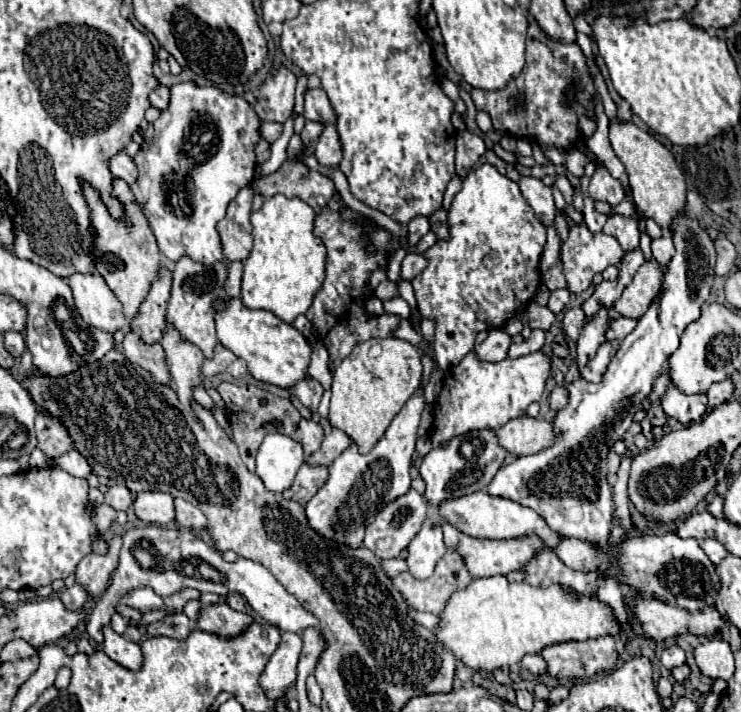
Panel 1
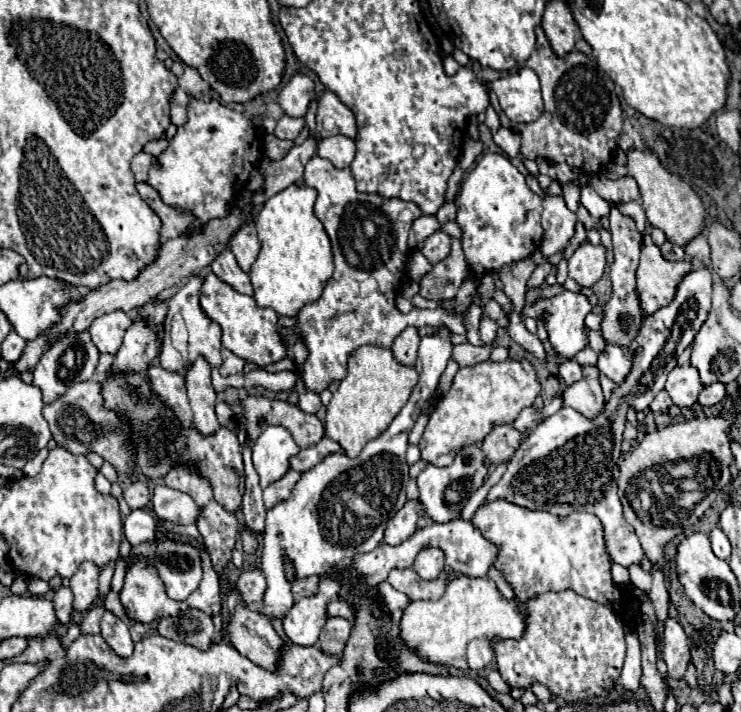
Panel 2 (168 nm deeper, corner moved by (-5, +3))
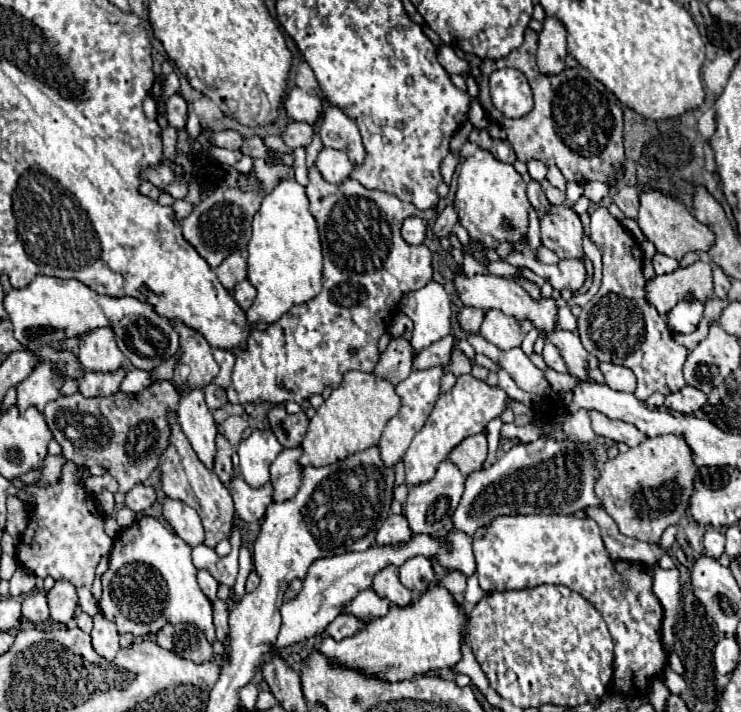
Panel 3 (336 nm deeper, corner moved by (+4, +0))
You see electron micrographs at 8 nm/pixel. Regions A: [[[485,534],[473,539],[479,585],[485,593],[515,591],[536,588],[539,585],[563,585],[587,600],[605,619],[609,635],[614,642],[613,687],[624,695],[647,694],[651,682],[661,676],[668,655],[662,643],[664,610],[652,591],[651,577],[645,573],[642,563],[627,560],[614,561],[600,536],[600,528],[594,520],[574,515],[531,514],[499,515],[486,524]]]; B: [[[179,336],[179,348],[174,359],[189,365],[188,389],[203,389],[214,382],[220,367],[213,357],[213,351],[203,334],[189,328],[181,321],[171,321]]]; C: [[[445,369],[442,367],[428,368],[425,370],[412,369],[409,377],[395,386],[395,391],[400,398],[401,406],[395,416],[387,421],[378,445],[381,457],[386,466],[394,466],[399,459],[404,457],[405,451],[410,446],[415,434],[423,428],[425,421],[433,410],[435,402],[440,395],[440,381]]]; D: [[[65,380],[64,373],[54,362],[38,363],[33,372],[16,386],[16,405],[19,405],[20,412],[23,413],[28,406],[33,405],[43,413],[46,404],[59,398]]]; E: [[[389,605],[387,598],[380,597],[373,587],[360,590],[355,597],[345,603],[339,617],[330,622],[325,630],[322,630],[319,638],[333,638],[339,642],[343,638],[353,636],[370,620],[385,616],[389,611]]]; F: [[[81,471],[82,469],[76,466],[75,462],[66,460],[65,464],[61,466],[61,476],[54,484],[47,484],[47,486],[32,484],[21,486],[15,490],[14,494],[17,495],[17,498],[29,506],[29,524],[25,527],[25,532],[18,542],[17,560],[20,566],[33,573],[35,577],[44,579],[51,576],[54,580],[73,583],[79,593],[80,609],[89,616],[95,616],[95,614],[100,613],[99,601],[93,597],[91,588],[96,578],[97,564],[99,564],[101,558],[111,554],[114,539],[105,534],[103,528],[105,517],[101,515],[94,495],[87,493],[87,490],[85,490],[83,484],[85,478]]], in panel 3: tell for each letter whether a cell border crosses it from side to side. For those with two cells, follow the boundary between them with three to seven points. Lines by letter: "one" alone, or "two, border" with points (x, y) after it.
A: one
B: one
C: one
D: one
E: two, border (339, 613), (354, 615), (365, 623)
F: one

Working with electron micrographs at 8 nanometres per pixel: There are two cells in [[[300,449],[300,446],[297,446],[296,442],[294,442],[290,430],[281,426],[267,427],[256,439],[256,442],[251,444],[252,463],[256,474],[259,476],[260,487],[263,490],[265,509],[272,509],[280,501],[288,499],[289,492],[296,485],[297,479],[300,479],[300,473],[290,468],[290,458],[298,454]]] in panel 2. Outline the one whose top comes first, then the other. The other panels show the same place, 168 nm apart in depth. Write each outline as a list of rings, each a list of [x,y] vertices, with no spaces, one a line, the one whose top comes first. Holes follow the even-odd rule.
[[[270,426],[260,434],[251,444],[251,450],[252,463],[262,490],[286,474],[290,468],[290,458],[300,449],[286,427]]]
[[[288,468],[284,476],[281,476],[280,479],[264,488],[263,503],[265,509],[272,509],[272,507],[280,503],[280,501],[288,499],[289,492],[291,492],[294,485],[296,485],[297,479],[300,479],[300,473],[294,471],[294,469]]]

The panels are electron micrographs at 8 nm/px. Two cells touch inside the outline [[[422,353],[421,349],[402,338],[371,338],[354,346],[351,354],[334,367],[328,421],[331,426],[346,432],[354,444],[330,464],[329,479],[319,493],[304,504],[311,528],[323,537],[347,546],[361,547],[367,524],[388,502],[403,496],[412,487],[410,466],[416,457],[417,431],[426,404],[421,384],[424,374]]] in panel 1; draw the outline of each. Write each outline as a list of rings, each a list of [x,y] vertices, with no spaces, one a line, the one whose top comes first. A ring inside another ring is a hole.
[[[394,336],[382,339],[371,338],[354,346],[351,354],[334,367],[328,421],[331,426],[346,432],[363,454],[373,450],[407,400],[423,388],[421,384],[424,374],[421,362],[422,353],[421,349],[402,338]]]
[[[419,389],[415,395],[407,400],[401,411],[392,419],[391,425],[387,427],[383,438],[379,439],[371,452],[363,454],[354,443],[330,464],[328,467],[329,479],[319,490],[319,493],[315,494],[310,502],[304,504],[307,521],[310,522],[311,528],[315,532],[319,532],[325,538],[347,544],[347,546],[361,547],[367,524],[376,517],[379,510],[385,507],[388,502],[403,496],[412,487],[412,479],[409,473],[410,466],[412,466],[416,457],[417,431],[420,425],[421,413],[426,404],[423,391],[423,389]]]

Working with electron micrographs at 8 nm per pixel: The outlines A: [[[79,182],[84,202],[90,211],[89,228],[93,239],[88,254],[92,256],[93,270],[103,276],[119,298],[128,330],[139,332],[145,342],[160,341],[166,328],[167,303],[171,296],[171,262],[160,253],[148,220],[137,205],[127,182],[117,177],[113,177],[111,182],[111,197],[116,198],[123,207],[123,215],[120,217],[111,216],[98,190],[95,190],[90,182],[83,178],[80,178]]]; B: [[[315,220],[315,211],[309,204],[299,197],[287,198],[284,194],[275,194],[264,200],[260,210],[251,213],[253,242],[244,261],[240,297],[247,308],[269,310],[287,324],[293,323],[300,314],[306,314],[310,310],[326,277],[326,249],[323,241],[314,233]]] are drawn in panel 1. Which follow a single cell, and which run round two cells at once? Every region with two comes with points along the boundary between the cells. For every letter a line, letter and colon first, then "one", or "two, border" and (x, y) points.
A: two, border (170, 267), (163, 264), (157, 270), (145, 299), (139, 306), (134, 319), (128, 324)
B: one

